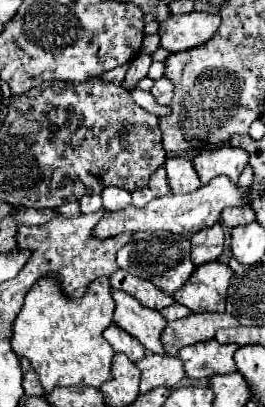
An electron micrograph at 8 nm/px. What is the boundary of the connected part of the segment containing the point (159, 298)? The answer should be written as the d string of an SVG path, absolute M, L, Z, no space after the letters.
M117 270L115 274L111 274L111 286L115 290L123 290L127 292L129 296L137 298L143 306L147 308L153 308L153 310L161 310L165 306L171 306L175 300L167 294L163 294L159 288L153 286L151 280L143 280L143 278L137 278L125 270Z

